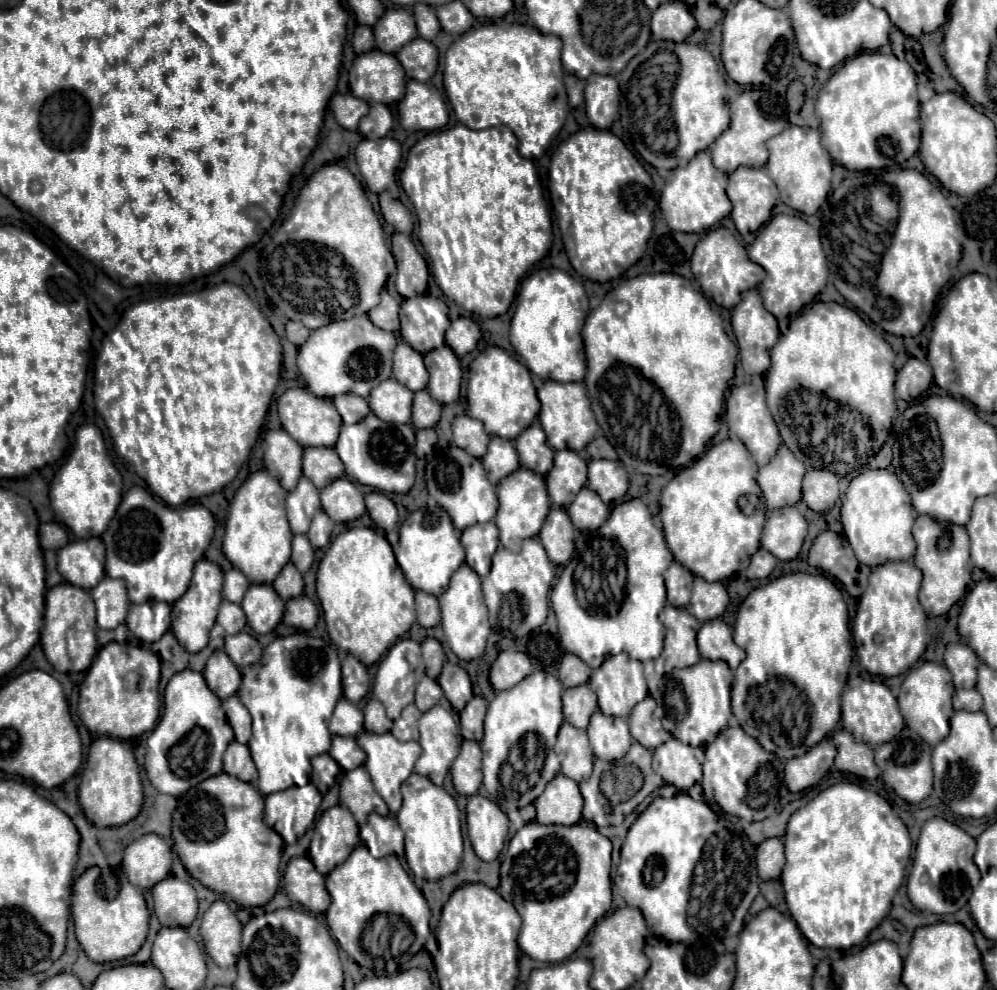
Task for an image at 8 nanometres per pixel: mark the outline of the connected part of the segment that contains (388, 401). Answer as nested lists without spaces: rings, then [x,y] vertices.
[[[395,378],[383,380],[383,384],[375,386],[367,402],[369,402],[371,412],[379,416],[381,420],[387,420],[389,424],[409,424],[411,422],[413,392],[407,386],[399,384]]]

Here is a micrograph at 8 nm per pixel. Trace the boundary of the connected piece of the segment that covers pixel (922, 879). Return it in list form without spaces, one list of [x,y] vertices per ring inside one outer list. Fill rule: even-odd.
[[[929,818],[921,828],[913,866],[907,878],[907,896],[911,904],[917,910],[929,910],[933,914],[951,914],[963,908],[971,896],[971,890],[981,880],[979,868],[973,862],[973,854],[973,836],[943,818]]]

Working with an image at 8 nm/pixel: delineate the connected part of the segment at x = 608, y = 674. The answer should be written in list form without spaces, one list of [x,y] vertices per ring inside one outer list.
[[[625,652],[619,656],[609,656],[597,670],[591,672],[589,688],[597,694],[597,702],[603,714],[607,716],[621,716],[627,718],[631,708],[645,700],[647,696],[647,682],[643,676],[643,664],[639,660],[631,660]]]

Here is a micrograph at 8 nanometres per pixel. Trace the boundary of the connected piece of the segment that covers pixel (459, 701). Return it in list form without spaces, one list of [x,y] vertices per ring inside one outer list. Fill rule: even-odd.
[[[445,662],[439,678],[437,678],[439,686],[445,692],[445,698],[451,702],[451,706],[459,712],[465,708],[465,704],[473,698],[473,690],[471,690],[471,680],[465,668],[461,668],[459,664],[453,662]]]

